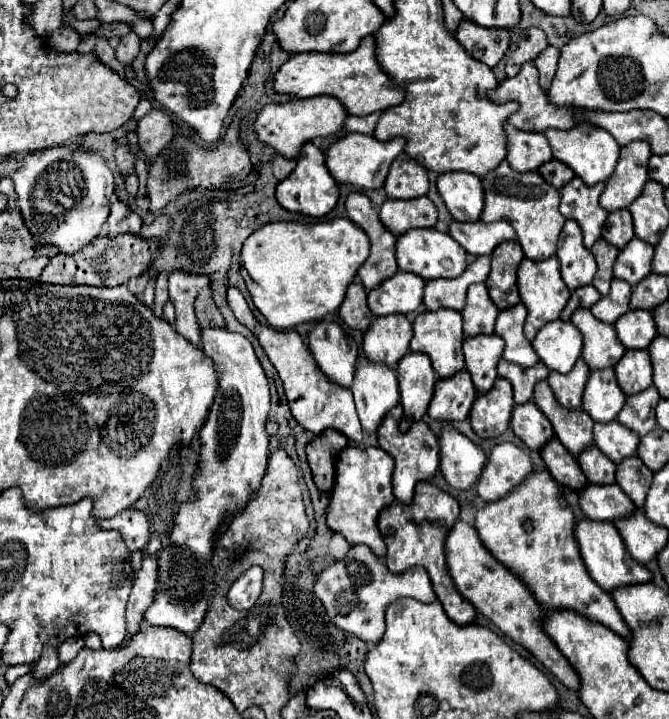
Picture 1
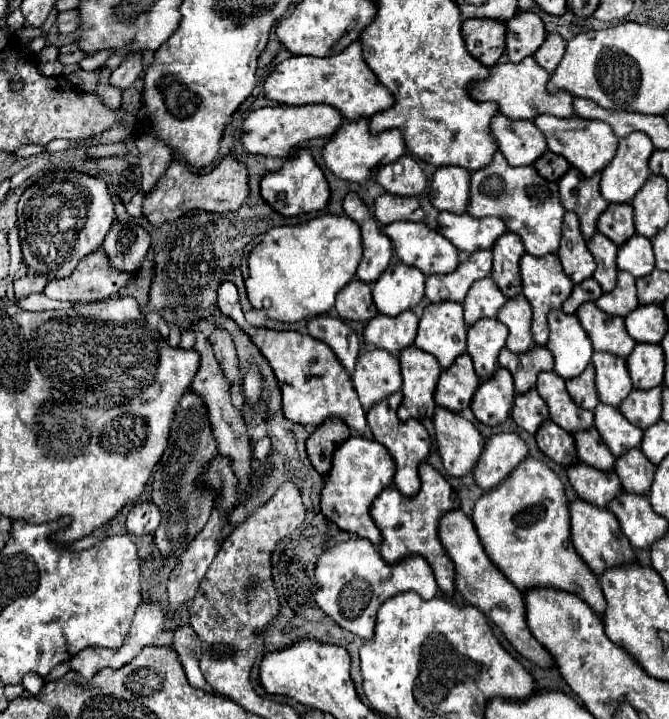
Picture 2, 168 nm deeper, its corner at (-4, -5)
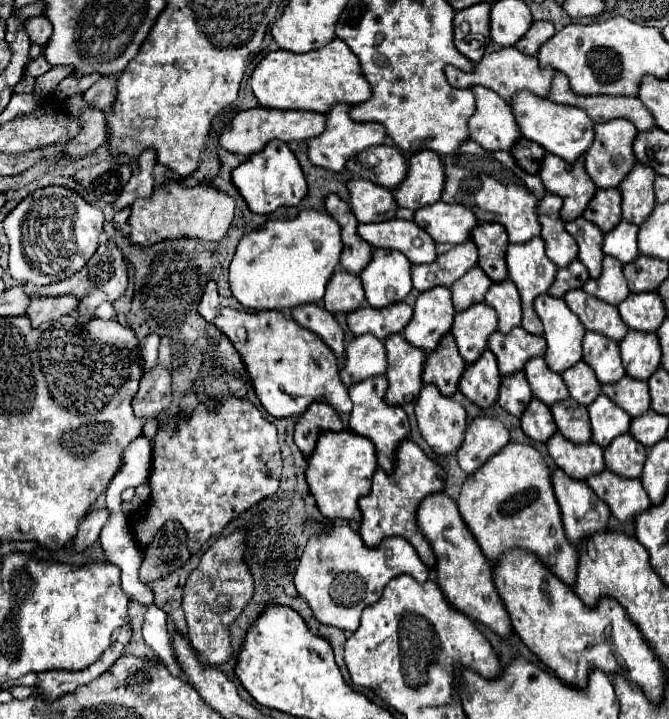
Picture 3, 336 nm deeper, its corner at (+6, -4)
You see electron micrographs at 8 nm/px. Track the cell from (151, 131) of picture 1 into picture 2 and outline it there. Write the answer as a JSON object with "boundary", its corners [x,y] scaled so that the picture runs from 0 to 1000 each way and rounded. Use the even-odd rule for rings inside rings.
{"boundary":[[[227,189],[203,192],[203,203],[209,209],[206,231],[212,236],[212,267],[221,270],[236,248],[248,239],[248,231],[254,231],[257,206]]]}

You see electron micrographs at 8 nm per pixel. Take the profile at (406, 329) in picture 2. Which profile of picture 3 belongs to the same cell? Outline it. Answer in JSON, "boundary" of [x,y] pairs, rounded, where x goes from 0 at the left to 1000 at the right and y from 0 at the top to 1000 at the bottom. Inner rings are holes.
{"boundary":[[[592,421],[574,430],[538,427],[520,435],[520,455],[529,466],[556,463],[568,474],[574,474],[580,466],[601,463],[604,455],[613,449],[613,441],[616,427],[610,427],[607,421]]]}

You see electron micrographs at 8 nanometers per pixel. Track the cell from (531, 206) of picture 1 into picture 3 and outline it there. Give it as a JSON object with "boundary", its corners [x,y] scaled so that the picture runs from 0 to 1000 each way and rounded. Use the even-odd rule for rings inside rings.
{"boundary":[[[697,196],[685,213],[661,221],[667,232],[664,282],[688,282],[700,288],[717,307],[747,310],[759,321],[762,338],[789,338],[810,327],[804,307],[804,280],[816,274],[813,255],[804,243],[783,241],[762,213],[729,213],[712,196]]]}

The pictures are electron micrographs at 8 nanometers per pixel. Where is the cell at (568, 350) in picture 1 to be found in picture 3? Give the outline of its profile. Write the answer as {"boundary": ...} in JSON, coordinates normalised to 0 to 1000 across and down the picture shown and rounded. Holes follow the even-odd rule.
{"boundary":[[[813,408],[798,419],[798,430],[801,430],[807,446],[813,449],[813,471],[819,477],[816,491],[813,491],[816,508],[831,519],[843,519],[846,513],[858,510],[870,499],[870,471],[873,471],[876,460],[873,460],[870,449],[864,446],[864,441],[849,430],[849,424],[840,416],[819,413]]]}

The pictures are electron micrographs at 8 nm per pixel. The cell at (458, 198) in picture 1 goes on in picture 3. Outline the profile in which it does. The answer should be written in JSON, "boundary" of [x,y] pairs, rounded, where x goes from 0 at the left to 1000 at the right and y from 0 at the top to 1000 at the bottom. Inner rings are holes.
{"boundary":[[[634,207],[634,213],[622,213],[613,221],[610,232],[610,252],[604,252],[604,257],[589,266],[595,285],[622,293],[658,280],[667,252],[661,221],[652,213]]]}

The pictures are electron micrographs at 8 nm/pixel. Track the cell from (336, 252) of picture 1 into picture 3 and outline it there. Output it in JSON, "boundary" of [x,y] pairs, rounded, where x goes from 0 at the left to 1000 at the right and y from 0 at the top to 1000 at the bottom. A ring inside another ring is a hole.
{"boundary":[[[454,291],[442,305],[430,307],[401,307],[392,318],[377,321],[377,327],[365,327],[356,338],[353,355],[344,366],[344,402],[347,410],[374,433],[422,433],[439,430],[457,421],[478,421],[487,405],[487,396],[502,377],[511,355],[511,332],[508,313],[490,296],[478,296],[469,291]]]}

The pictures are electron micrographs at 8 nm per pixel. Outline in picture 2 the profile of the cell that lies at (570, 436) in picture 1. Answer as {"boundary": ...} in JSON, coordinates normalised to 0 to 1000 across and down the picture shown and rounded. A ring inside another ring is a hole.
{"boundary":[[[831,517],[804,520],[801,542],[822,567],[822,584],[828,584],[846,601],[861,601],[861,598],[873,598],[885,592],[888,576],[858,562],[858,556],[852,554],[843,537],[843,529]]]}

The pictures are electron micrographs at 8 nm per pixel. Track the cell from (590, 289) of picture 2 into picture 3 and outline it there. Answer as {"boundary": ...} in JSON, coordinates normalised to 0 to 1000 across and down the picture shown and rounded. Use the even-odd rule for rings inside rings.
{"boundary":[[[861,360],[858,369],[849,369],[849,374],[834,374],[831,391],[819,402],[819,410],[822,413],[843,413],[855,402],[870,402],[876,391],[879,391],[879,377]]]}

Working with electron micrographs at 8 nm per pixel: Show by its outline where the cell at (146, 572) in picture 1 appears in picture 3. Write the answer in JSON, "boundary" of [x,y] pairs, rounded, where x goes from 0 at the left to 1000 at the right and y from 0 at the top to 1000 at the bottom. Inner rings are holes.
{"boundary":[[[185,869],[185,872],[173,875],[173,880],[167,886],[167,897],[129,930],[57,936],[57,964],[66,967],[69,972],[84,972],[93,964],[114,961],[120,953],[132,953],[135,947],[141,947],[143,942],[149,942],[152,936],[158,936],[167,928],[167,922],[185,908],[194,889],[197,889],[197,872]]]}

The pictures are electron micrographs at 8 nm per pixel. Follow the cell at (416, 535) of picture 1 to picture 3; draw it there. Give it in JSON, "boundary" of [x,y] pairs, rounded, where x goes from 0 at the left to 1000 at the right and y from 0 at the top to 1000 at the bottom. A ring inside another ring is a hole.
{"boundary":[[[613,611],[604,613],[604,619],[598,619],[598,636],[592,636],[592,641],[598,641],[598,647],[592,647],[592,658],[586,658],[586,663],[577,663],[577,658],[571,652],[565,652],[559,658],[553,686],[535,697],[538,711],[541,711],[538,747],[544,750],[547,761],[553,761],[553,764],[565,761],[580,747],[601,747],[622,764],[631,783],[646,791],[652,786],[652,775],[649,775],[643,755],[637,752],[637,747],[631,744],[631,739],[622,730],[622,711],[634,691],[664,683],[667,658],[658,647],[652,647],[646,638],[640,638],[634,633],[634,627]]]}

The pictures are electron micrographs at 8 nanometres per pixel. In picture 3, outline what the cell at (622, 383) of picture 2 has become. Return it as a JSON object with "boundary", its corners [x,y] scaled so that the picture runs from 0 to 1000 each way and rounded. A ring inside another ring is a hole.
{"boundary":[[[876,463],[873,466],[873,505],[879,505],[897,535],[924,533],[936,519],[927,502],[924,477],[909,474],[909,469],[897,463]]]}

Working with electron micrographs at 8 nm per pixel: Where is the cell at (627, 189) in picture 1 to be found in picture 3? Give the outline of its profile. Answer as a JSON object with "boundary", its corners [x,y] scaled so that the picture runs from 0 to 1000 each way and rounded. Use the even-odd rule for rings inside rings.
{"boundary":[[[921,166],[921,168],[897,171],[897,174],[888,177],[888,182],[891,182],[891,196],[885,199],[885,207],[879,207],[879,213],[876,213],[879,243],[888,252],[891,263],[927,260],[927,255],[942,241],[942,235],[951,229],[945,202],[948,202],[948,193],[951,193],[954,182],[939,166]]]}

